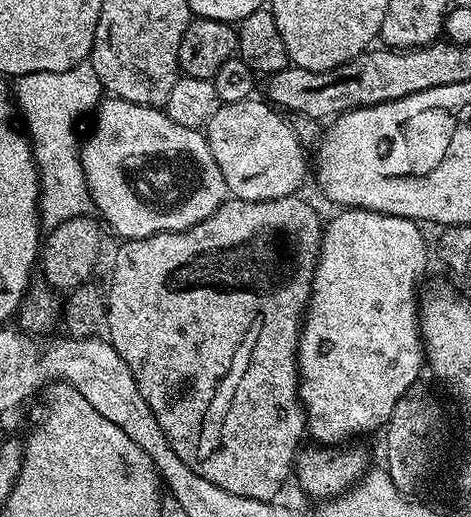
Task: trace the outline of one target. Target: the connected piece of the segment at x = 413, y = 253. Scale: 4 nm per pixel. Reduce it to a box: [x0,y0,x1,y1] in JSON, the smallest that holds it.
[296,207,430,447]

